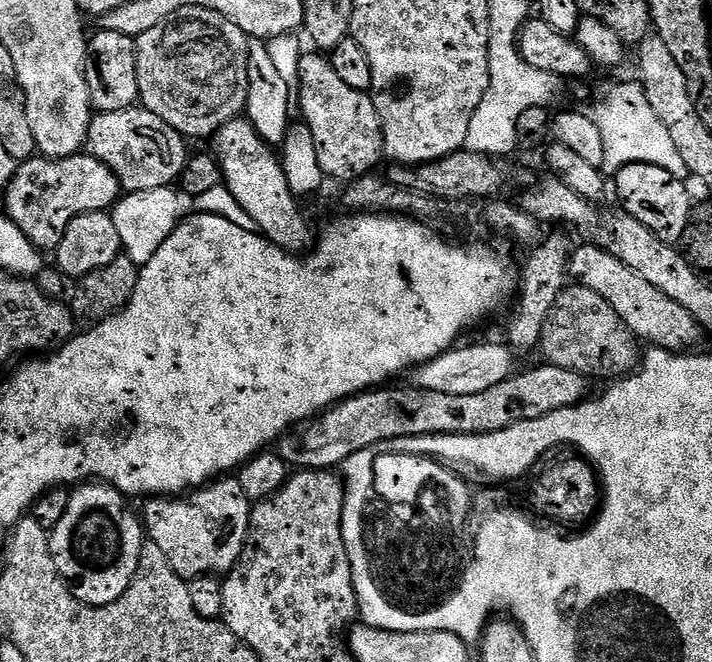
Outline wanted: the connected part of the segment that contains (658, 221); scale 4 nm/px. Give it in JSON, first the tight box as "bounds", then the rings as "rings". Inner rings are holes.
{"bounds":[615,164,694,246],"rings":[[[631,164],[615,173],[616,196],[620,199],[619,207],[626,214],[638,218],[642,226],[650,226],[658,238],[673,246],[685,239],[688,225],[694,211],[694,200],[688,197],[688,184],[679,180],[670,170],[653,164]]]}

